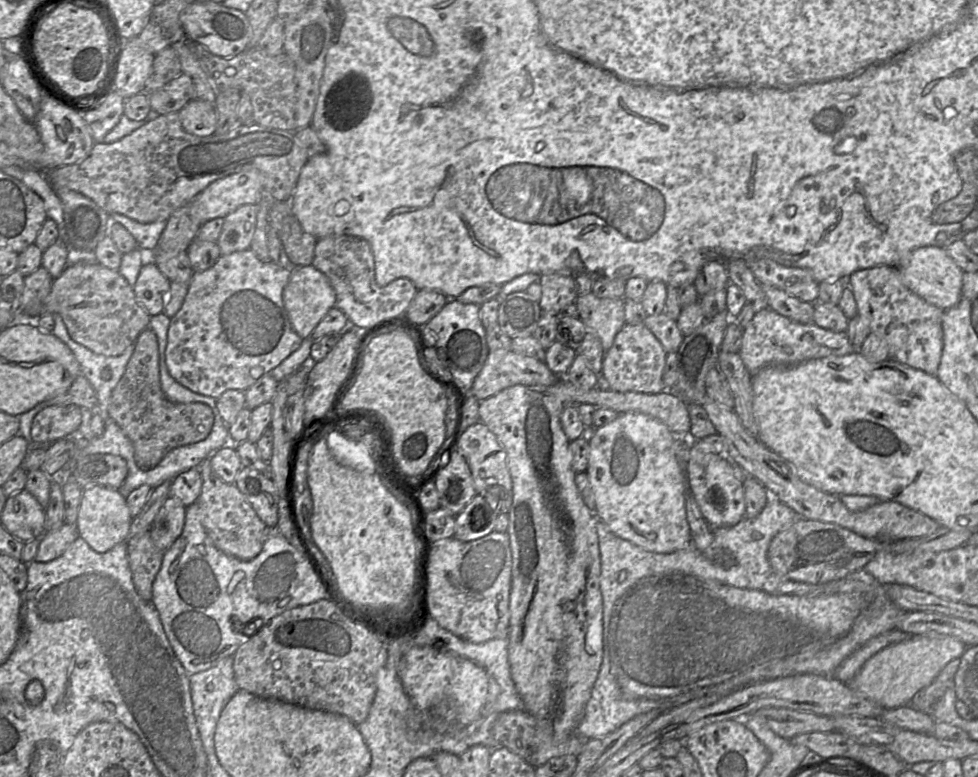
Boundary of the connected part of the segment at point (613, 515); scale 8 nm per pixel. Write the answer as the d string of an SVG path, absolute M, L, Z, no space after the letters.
M627 412L597 428L589 441L585 473L595 496L594 514L615 535L650 552L672 553L691 542L686 513L687 478L676 455L677 440L658 419Z

